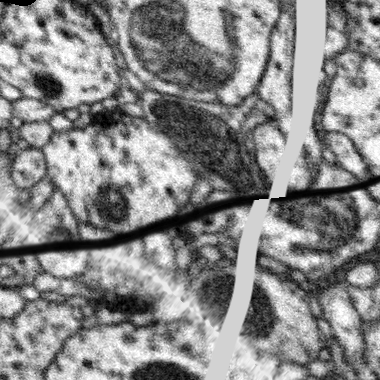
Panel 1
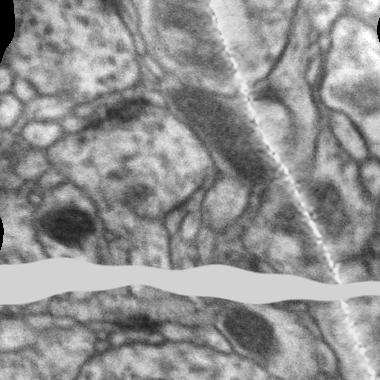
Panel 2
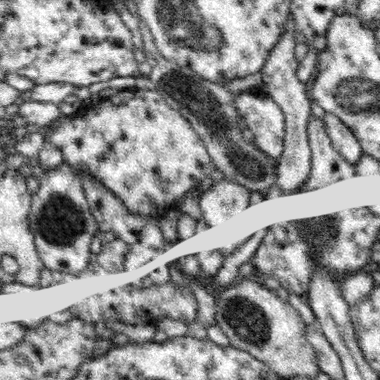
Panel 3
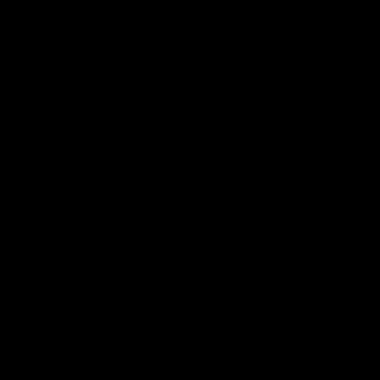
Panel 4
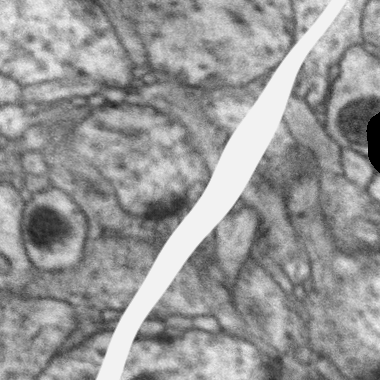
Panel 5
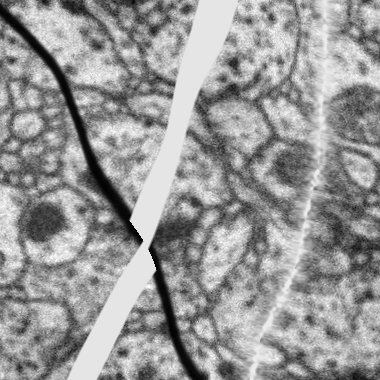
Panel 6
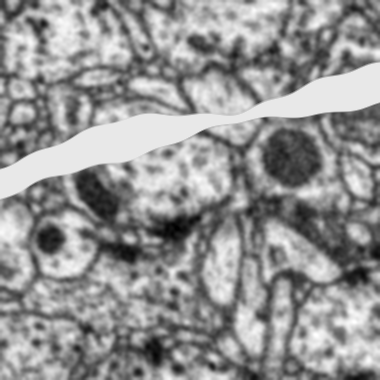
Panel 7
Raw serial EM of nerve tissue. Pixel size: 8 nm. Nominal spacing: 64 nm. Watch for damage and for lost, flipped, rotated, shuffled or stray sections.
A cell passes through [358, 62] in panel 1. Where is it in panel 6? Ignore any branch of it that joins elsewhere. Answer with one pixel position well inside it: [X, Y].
[363, 108]

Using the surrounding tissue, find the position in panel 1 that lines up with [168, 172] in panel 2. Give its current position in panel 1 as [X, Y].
[144, 184]

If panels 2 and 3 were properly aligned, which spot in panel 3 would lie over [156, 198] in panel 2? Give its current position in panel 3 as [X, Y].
[146, 193]

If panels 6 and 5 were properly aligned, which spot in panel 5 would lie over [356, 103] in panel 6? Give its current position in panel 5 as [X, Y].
[363, 110]

